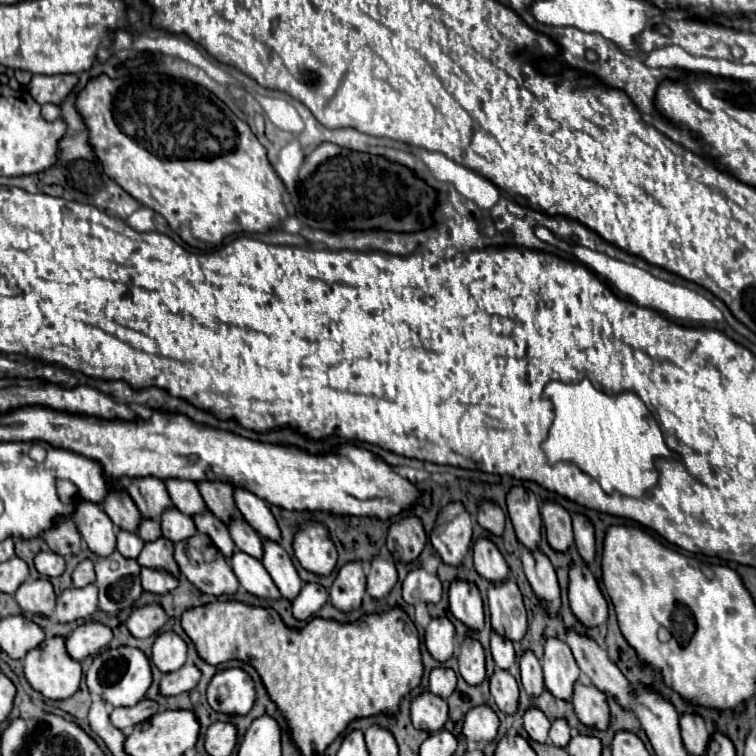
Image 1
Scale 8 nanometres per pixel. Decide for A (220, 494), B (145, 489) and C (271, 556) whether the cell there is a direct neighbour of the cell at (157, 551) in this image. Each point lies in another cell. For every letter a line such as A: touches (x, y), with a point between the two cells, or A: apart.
A: apart
B: apart
C: apart

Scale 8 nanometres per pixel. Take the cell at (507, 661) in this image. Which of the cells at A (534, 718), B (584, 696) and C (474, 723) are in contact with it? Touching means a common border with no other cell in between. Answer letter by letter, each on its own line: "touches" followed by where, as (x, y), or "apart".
A: apart
B: apart
C: apart

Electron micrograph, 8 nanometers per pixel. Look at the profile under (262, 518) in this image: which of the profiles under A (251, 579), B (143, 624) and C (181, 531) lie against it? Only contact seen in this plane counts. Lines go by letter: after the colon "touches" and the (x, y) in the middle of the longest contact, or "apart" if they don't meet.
A: apart
B: apart
C: apart

